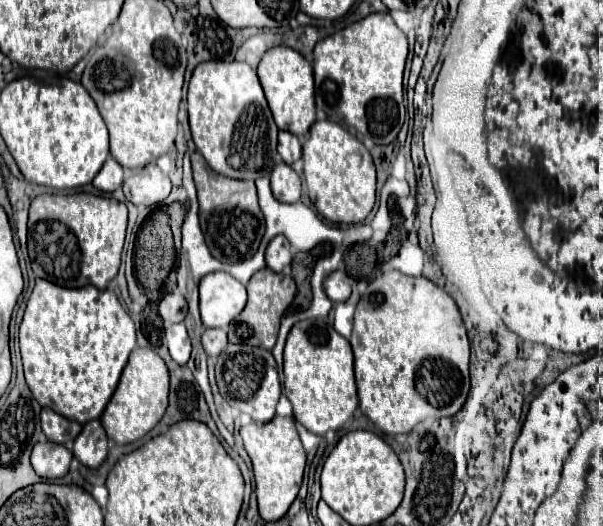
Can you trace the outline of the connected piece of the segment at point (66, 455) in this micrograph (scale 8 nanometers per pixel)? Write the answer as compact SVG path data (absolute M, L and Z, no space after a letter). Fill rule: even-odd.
M38 442L30 454L34 472L40 478L48 478L48 480L62 478L68 472L70 460L72 460L72 452L56 442Z

